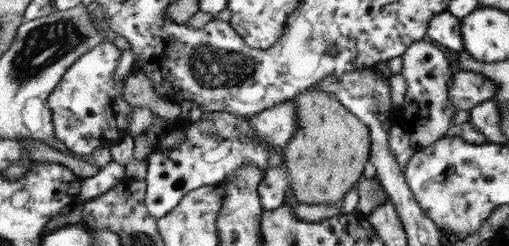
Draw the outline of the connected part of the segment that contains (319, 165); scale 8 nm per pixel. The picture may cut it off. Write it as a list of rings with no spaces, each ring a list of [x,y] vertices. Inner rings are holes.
[[[315,86],[294,97],[298,110],[298,129],[283,147],[290,188],[301,204],[337,203],[359,181],[370,161],[369,131],[366,122],[346,108],[330,93]]]

